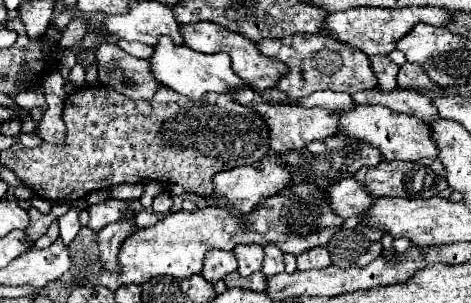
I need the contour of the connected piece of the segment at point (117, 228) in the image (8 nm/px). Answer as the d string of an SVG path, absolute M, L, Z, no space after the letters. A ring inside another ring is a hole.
M134 217L132 219L120 219L108 227L104 227L100 233L98 233L98 241L100 241L100 259L106 263L106 267L110 271L116 269L116 261L114 257L118 255L118 249L120 249L120 243L132 235L136 231L136 221Z

